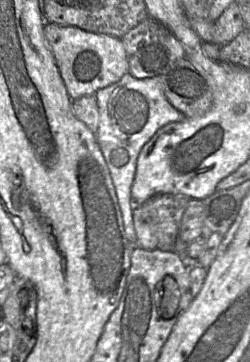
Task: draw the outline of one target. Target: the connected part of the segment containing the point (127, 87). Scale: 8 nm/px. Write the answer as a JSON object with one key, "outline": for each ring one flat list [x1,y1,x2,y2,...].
{"outline":[[126,73,118,82,98,90,94,96,99,110,96,140,115,187,126,237,136,247,137,236,133,224,135,205,131,198,131,188,139,153,157,130,166,124,183,121,186,117,166,99,164,76,137,79]]}

